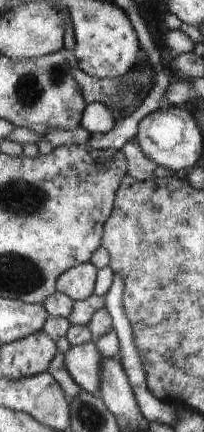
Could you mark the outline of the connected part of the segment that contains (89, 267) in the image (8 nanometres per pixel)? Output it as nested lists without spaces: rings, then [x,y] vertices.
[[[91,262],[72,267],[58,279],[59,295],[67,296],[73,302],[91,298],[95,294],[99,269]]]

